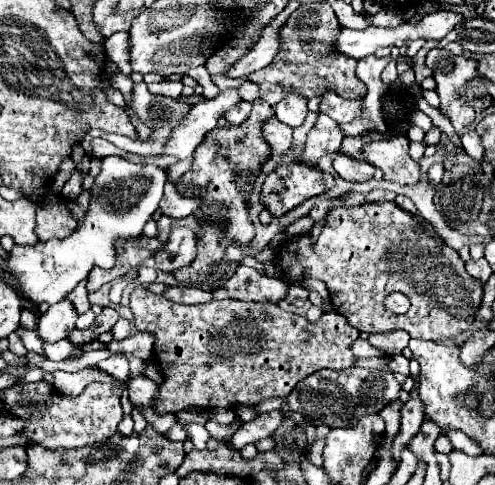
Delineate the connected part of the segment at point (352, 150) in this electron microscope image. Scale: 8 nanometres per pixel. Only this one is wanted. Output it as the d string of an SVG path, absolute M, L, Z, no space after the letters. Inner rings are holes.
M362 134L361 136L355 136L355 138L345 138L343 140L343 146L341 146L341 154L347 154L347 156L353 156L353 158L361 158L359 156L359 150L361 150L361 146L365 144L365 142L371 142L371 141L379 141L379 140L373 140L369 134Z

